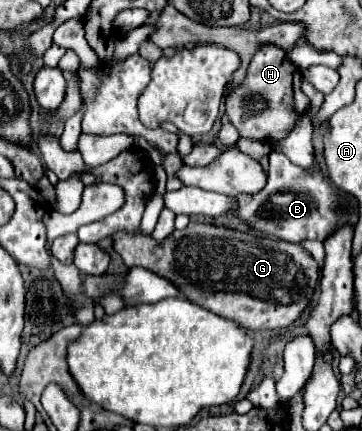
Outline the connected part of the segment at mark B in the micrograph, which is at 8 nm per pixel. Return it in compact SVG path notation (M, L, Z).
M271 151L269 155L269 177L263 191L257 195L239 195L241 207L237 215L249 223L257 233L285 239L289 243L303 243L305 239L323 241L333 233L341 213L337 205L343 203L343 197L329 187L329 181L321 175L319 169L303 169L287 161L283 153Z

